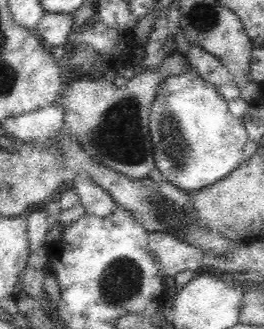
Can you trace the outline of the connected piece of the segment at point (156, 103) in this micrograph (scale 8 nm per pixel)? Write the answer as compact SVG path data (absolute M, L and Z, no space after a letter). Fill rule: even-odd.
M195 71L175 74L160 83L157 95L151 103L150 139L154 163L165 181L187 193L197 193L226 178L245 160L242 152L248 142L246 128L240 118L231 115L228 101L221 96L216 86L199 77Z

